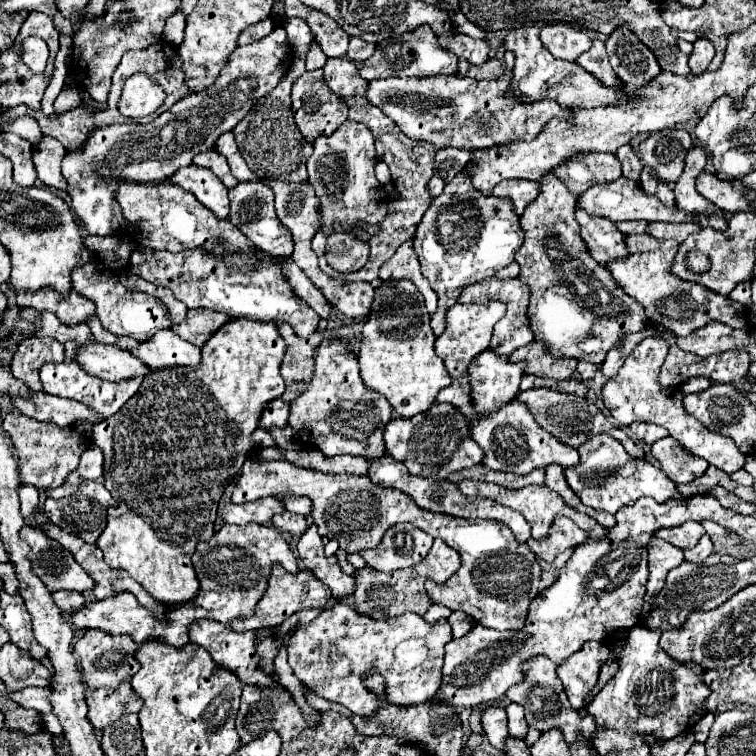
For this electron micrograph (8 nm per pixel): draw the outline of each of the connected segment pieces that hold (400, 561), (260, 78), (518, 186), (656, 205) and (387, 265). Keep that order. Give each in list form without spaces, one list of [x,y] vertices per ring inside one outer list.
[[[396,524],[388,528],[382,536],[382,542],[376,548],[360,552],[370,568],[394,572],[410,568],[420,562],[432,546],[432,538],[420,528],[410,524]]]
[[[276,26],[270,36],[238,46],[230,54],[224,74],[216,80],[218,88],[214,86],[214,90],[208,90],[206,94],[190,92],[148,124],[114,124],[98,128],[82,150],[68,152],[62,162],[62,174],[68,182],[68,194],[72,196],[72,210],[86,224],[88,234],[122,236],[126,232],[122,210],[114,200],[114,178],[158,182],[192,164],[194,154],[214,148],[220,134],[232,130],[262,96],[276,88],[290,66],[290,58],[292,48],[286,30]]]
[[[504,180],[504,182],[496,184],[492,190],[492,196],[510,196],[518,216],[538,194],[540,194],[538,180]]]
[[[620,178],[620,180],[614,180],[614,182],[606,182],[606,184],[596,184],[596,186],[590,186],[584,194],[578,196],[576,200],[576,206],[588,214],[596,214],[596,216],[602,216],[602,218],[608,218],[612,222],[622,222],[622,220],[660,220],[660,222],[698,222],[700,226],[710,226],[714,230],[726,230],[726,220],[724,216],[720,214],[710,214],[710,216],[692,216],[692,214],[684,214],[682,210],[668,210],[658,198],[652,198],[648,194],[644,194],[642,188],[638,188],[638,184],[634,184],[632,180],[628,178]]]
[[[412,238],[406,240],[404,244],[400,244],[400,248],[394,252],[394,256],[382,264],[380,280],[392,280],[392,278],[408,278],[408,280],[412,280],[416,284],[416,288],[422,292],[428,312],[430,314],[436,312],[438,296],[428,286],[428,280],[422,278],[420,262],[416,258],[416,252],[414,252],[414,246],[412,246]]]

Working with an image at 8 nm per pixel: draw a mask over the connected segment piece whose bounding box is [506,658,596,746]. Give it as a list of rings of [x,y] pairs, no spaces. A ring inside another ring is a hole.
[[[532,658],[532,664],[524,666],[524,672],[526,672],[524,682],[512,686],[506,692],[506,696],[512,702],[524,706],[528,726],[532,726],[540,732],[556,728],[556,730],[562,732],[568,746],[580,746],[580,744],[592,746],[592,738],[594,738],[594,732],[596,732],[596,722],[590,720],[590,716],[580,716],[580,712],[572,710],[566,694],[562,690],[562,682],[556,676],[556,664],[548,662],[548,658]]]

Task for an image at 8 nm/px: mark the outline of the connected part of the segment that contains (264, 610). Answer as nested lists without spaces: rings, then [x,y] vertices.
[[[274,566],[272,574],[270,574],[270,582],[268,582],[268,590],[260,600],[260,606],[256,608],[256,614],[248,620],[240,620],[234,622],[230,628],[236,632],[244,632],[244,630],[258,630],[258,628],[278,628],[286,618],[290,618],[294,612],[304,610],[304,608],[324,608],[326,602],[332,598],[328,586],[324,586],[314,574],[310,574],[308,570],[300,570],[298,574],[290,574],[284,572],[282,566]]]

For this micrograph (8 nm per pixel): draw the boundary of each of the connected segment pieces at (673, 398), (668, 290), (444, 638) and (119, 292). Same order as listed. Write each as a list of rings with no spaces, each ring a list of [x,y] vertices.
[[[644,338],[624,362],[624,366],[618,370],[616,378],[608,380],[602,388],[602,400],[606,408],[612,412],[614,420],[620,422],[620,426],[630,426],[632,422],[652,422],[658,426],[664,426],[674,440],[678,440],[688,452],[708,460],[710,464],[722,468],[726,474],[732,474],[744,466],[746,456],[736,448],[732,438],[720,436],[716,432],[710,432],[704,428],[696,418],[684,412],[682,408],[682,392],[680,396],[674,390],[660,388],[658,384],[658,372],[668,354],[668,344],[662,338]]]
[[[666,240],[654,252],[630,254],[626,260],[606,264],[606,268],[612,272],[612,278],[616,278],[616,282],[624,288],[624,292],[644,306],[650,320],[662,324],[676,336],[688,336],[690,332],[706,326],[708,322],[720,322],[730,328],[748,326],[746,306],[722,294],[714,294],[712,290],[708,290],[698,282],[688,282],[672,274],[670,268],[674,264],[676,252],[678,252],[678,242]]]
[[[338,600],[338,604],[334,604],[328,610],[322,610],[312,622],[300,626],[294,632],[290,646],[288,646],[288,664],[294,670],[294,674],[300,678],[300,682],[314,694],[318,694],[326,700],[338,702],[358,716],[370,716],[380,708],[382,698],[364,686],[366,674],[378,672],[384,678],[384,686],[386,686],[384,698],[388,704],[396,704],[396,706],[424,704],[436,694],[436,690],[440,686],[440,668],[442,668],[442,658],[444,658],[444,646],[450,640],[452,640],[452,628],[446,618],[430,624],[422,616],[408,612],[408,614],[402,614],[400,618],[380,622],[380,620],[372,620],[362,614],[356,614],[356,610],[352,610],[352,606]]]
[[[88,262],[88,266],[76,270],[76,274],[72,274],[72,288],[96,304],[96,316],[100,318],[102,326],[114,336],[130,336],[140,342],[146,342],[158,330],[170,326],[168,310],[158,298],[144,292],[126,290],[118,282],[116,272],[106,268],[102,262]]]

